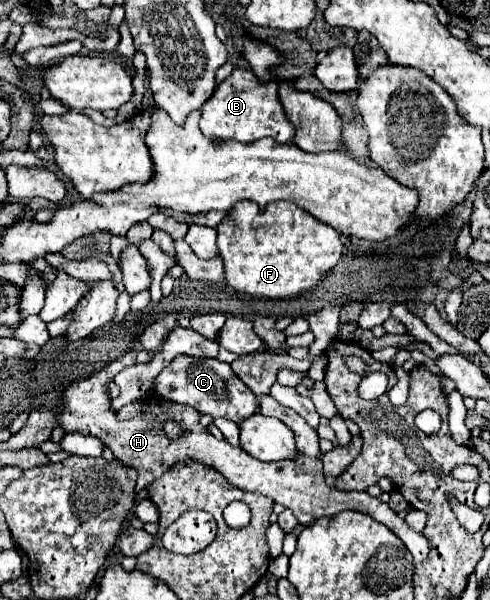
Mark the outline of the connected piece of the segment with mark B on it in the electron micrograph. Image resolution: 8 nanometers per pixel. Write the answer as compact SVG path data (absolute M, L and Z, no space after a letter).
M234 69L232 75L214 89L212 97L202 107L200 129L212 139L234 139L240 143L252 143L262 137L272 137L278 143L288 143L294 137L294 127L286 119L286 113L278 99L278 85L260 83L248 69Z

